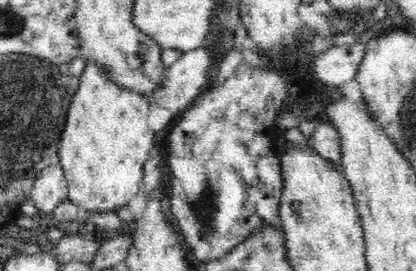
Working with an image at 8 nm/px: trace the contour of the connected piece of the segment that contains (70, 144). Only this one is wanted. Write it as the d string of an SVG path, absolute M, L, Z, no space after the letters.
M86 59L78 88L67 108L66 124L58 150L65 173L68 200L87 212L115 211L139 192L143 164L157 134L149 128L149 101L136 90L117 84L99 63Z

